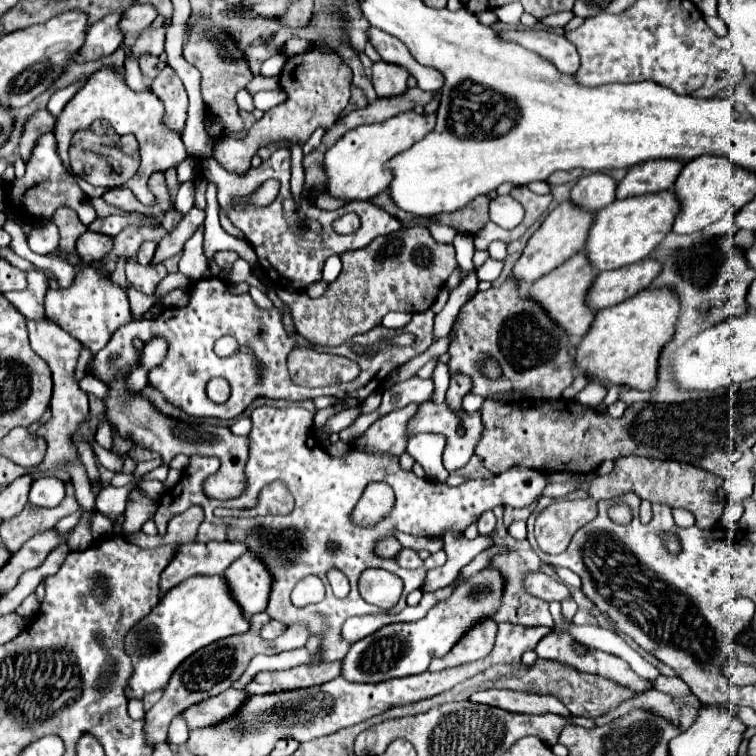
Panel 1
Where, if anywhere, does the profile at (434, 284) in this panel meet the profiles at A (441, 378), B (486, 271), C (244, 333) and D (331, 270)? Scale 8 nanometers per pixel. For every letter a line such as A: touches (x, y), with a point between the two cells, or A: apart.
A: apart
B: apart
C: touches (302, 337)
D: touches (340, 270)

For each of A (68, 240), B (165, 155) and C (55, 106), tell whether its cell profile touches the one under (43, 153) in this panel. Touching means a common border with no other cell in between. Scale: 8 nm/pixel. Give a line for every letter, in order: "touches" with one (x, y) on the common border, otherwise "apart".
A: touches (73, 210)
B: touches (58, 154)
C: apart

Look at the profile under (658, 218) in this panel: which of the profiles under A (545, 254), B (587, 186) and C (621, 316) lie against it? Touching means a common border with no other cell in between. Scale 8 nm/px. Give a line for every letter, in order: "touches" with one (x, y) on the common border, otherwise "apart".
A: touches (590, 226)
B: touches (605, 206)
C: apart

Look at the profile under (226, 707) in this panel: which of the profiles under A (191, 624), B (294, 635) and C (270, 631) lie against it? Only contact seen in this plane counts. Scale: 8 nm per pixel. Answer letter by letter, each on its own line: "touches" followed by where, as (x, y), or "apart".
A: apart
B: touches (204, 700)
C: apart

